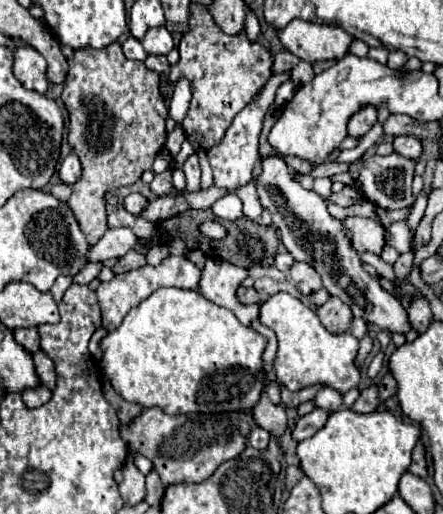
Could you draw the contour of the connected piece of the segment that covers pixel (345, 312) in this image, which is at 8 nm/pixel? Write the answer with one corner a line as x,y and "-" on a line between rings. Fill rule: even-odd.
331,297
325,305
321,305
317,315
329,333
347,333
353,319
351,309
339,301
339,297

